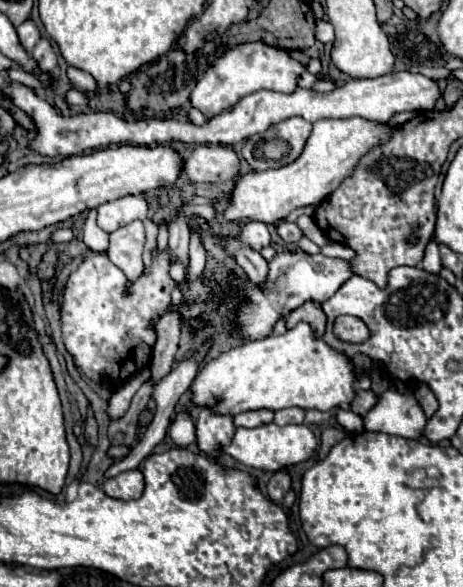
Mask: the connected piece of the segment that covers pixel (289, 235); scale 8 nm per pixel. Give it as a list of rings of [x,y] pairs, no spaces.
[[[280,221],[276,225],[276,231],[278,231],[278,235],[282,237],[284,243],[296,243],[302,237],[302,231],[298,229],[298,225],[296,223],[288,223],[288,221]]]

